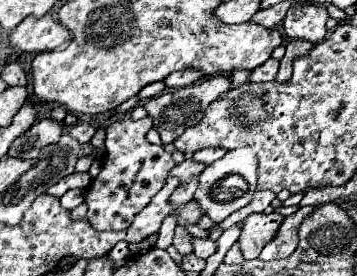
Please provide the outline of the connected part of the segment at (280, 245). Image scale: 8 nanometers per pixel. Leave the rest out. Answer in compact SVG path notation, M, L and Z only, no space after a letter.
M305 206L305 208L299 208L291 216L285 216L279 230L277 230L277 234L275 234L275 238L265 244L259 258L261 260L275 260L275 258L289 256L297 248L297 242L299 242L299 236L297 236L299 224L311 210L313 210L311 206Z

